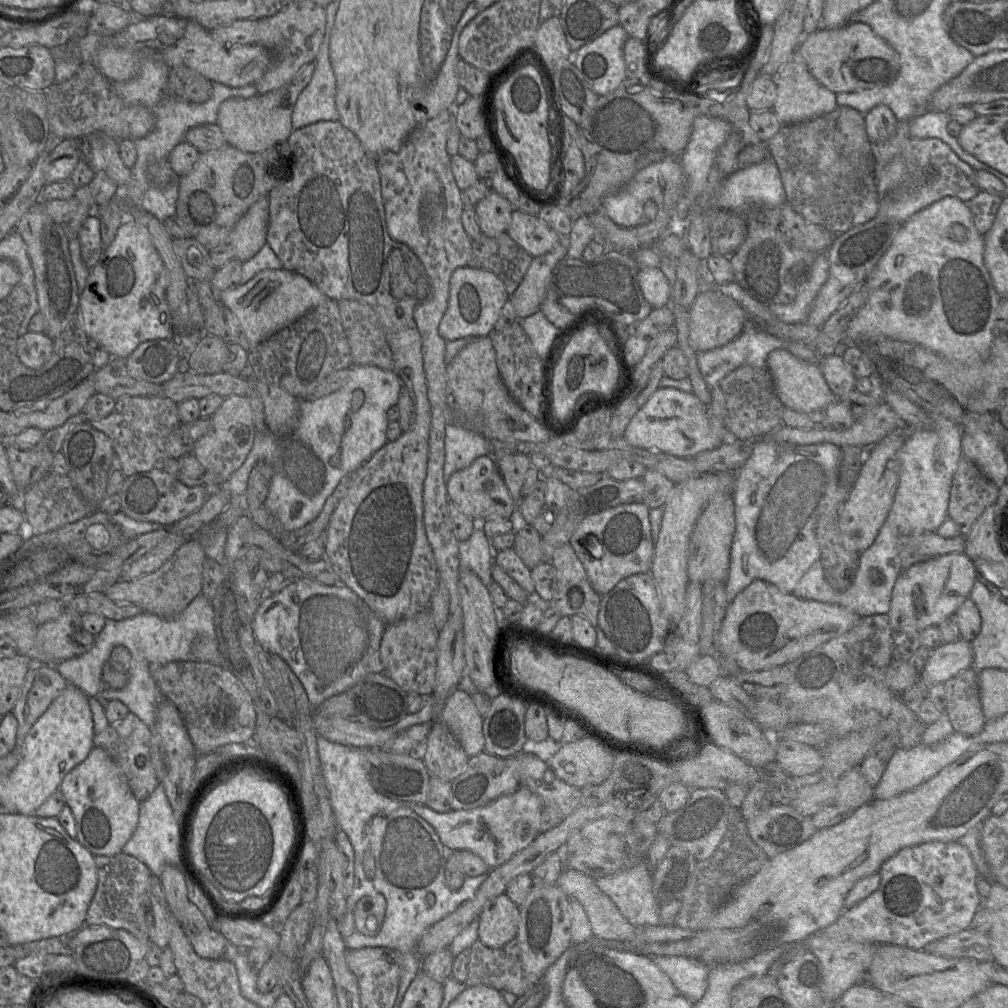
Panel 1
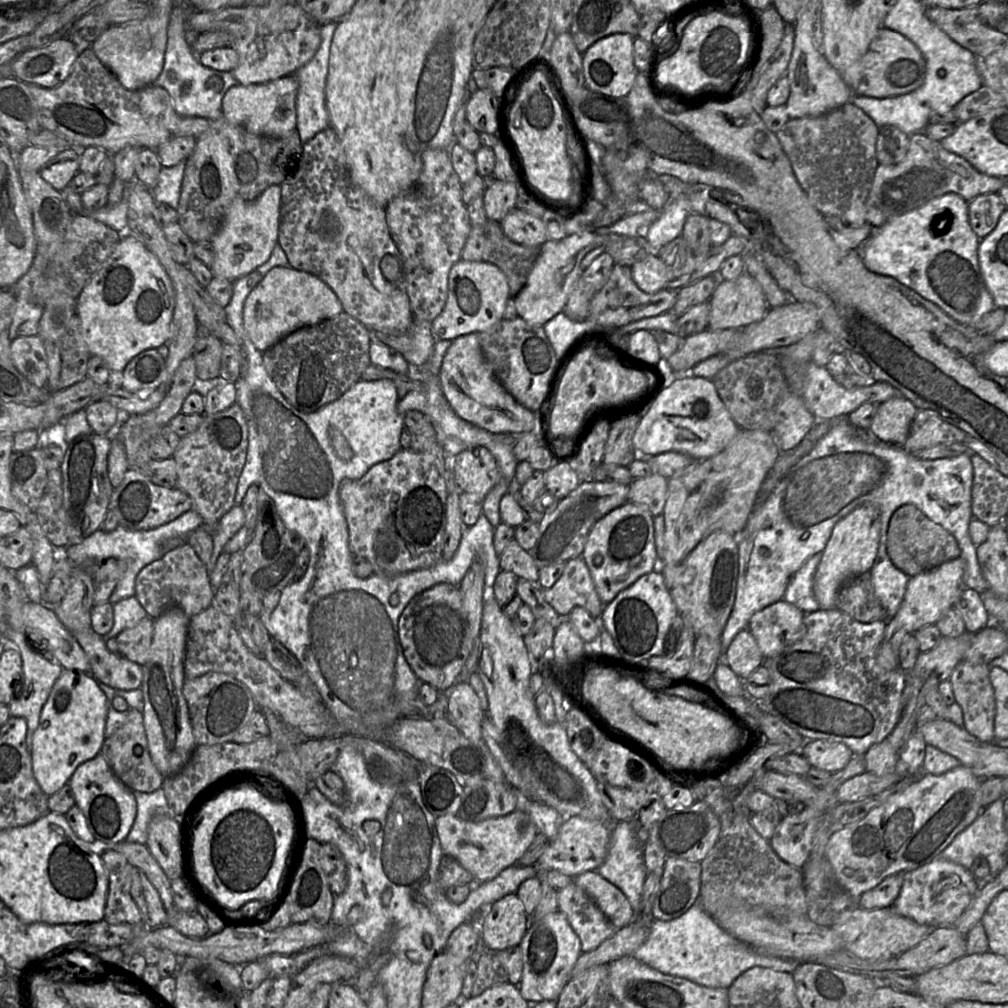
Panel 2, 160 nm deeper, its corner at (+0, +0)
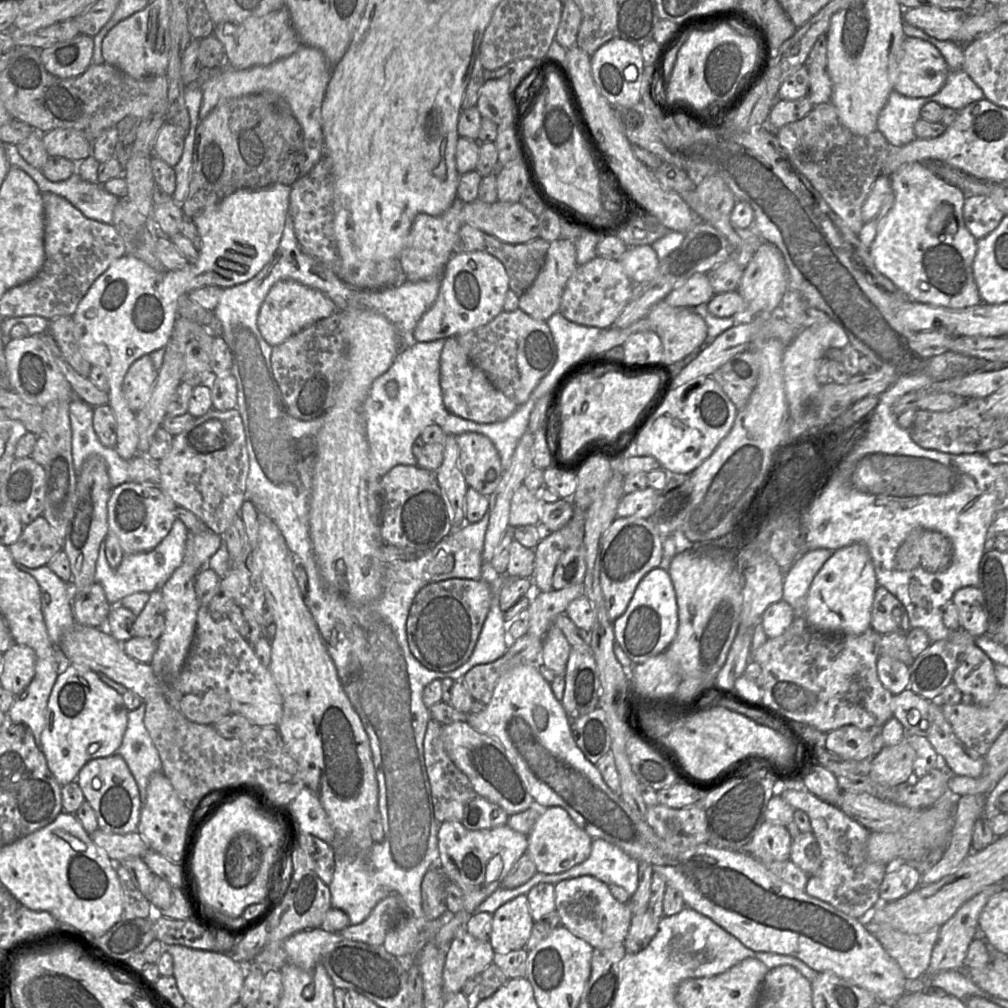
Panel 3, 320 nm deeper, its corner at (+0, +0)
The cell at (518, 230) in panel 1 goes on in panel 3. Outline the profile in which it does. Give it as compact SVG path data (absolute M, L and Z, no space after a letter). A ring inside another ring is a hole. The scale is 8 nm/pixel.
M476 199L464 203L463 224L513 245L528 243L539 237L537 216L519 202L496 201L489 204Z

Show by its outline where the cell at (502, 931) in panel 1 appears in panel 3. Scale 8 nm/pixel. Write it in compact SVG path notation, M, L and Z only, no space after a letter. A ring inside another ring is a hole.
M519 895L506 902L492 917L489 942L495 952L525 949L534 924L526 895Z

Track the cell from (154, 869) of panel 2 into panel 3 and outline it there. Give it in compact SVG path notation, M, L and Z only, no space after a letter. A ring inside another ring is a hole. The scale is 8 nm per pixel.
M97 829L89 834L92 841L114 863L121 863L129 857L144 857L149 846L138 832L128 834L107 833Z

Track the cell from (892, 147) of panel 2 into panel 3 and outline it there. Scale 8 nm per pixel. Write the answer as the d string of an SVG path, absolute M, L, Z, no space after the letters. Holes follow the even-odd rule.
M913 162L901 166L896 172L890 176L892 184L892 192L894 195L894 201L891 209L887 213L886 217L880 222L878 232L868 248L871 259L876 269L886 278L888 278L909 301L928 304L932 306L945 307L950 309L964 309L972 307L982 303L977 285L975 283L972 271L972 264L977 253L977 240L970 234L964 223L963 207L965 202L965 194L957 187L951 185L939 176L935 175L923 162ZM942 203L948 203L953 206L954 215L957 224L957 230L953 234L940 234L939 236L933 236L928 230L928 222L934 210Z

